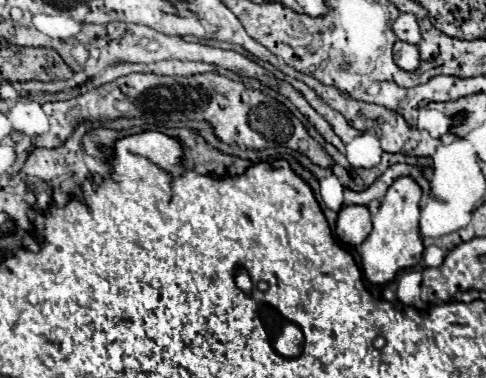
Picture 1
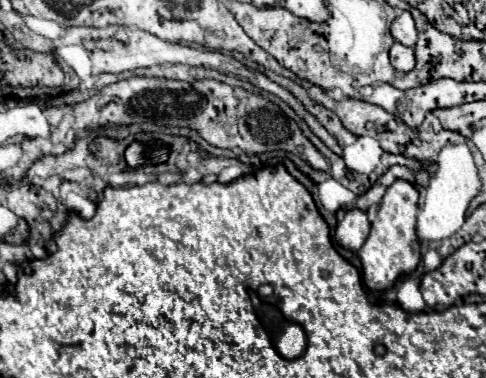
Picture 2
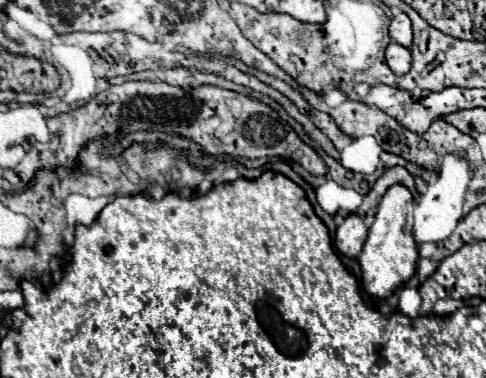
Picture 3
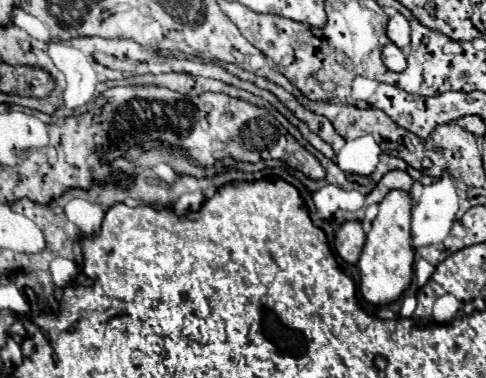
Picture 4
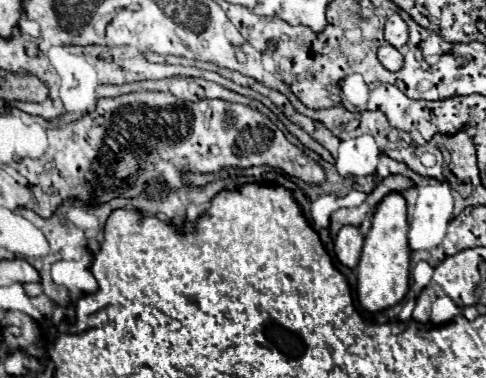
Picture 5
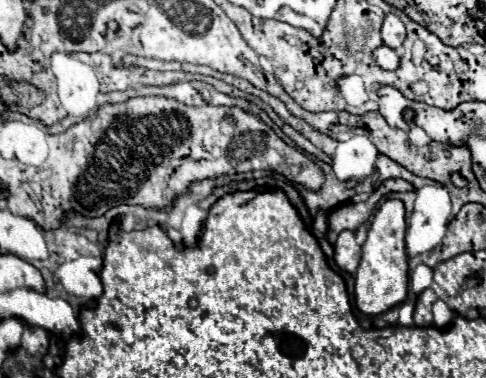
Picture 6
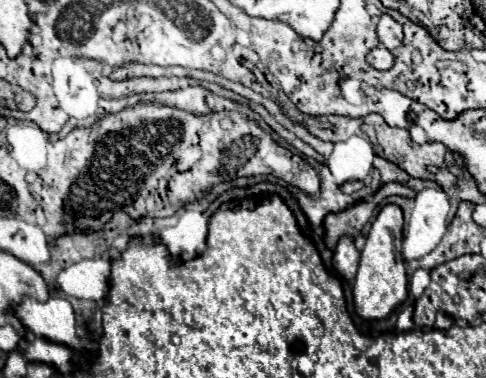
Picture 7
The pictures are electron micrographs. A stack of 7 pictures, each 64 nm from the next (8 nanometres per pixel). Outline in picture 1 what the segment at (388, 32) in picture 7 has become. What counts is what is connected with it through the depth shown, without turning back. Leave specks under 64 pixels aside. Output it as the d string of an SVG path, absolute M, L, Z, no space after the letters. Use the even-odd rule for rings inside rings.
M400 14L398 20L392 24L392 30L402 42L408 42L408 44L420 42L420 28L414 14Z

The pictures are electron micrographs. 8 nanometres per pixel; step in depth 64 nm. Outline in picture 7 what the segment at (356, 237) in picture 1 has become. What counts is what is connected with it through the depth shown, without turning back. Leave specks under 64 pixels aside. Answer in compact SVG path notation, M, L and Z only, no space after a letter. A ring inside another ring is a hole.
M344 236L344 238L338 242L336 250L334 250L334 260L332 260L332 262L334 262L334 270L336 270L342 278L346 278L348 282L352 282L354 276L356 276L358 260L360 260L360 252L356 250L352 238Z

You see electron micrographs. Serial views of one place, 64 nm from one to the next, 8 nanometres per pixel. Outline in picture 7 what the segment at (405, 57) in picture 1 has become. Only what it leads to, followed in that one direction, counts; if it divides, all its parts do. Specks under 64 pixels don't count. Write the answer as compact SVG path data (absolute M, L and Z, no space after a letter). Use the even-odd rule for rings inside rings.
M378 46L378 48L370 50L368 56L366 56L366 62L372 68L376 68L376 70L388 70L388 68L392 68L392 60L394 60L392 52L386 50L384 46Z

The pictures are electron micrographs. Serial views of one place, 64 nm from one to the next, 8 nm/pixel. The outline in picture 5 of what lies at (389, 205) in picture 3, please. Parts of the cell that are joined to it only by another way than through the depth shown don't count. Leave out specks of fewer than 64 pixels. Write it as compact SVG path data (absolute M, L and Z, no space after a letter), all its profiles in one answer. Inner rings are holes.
M388 194L380 204L372 220L372 228L364 240L362 258L356 268L358 286L356 296L366 312L382 312L398 304L410 282L410 248L408 248L408 220L406 220L406 200L400 194Z

